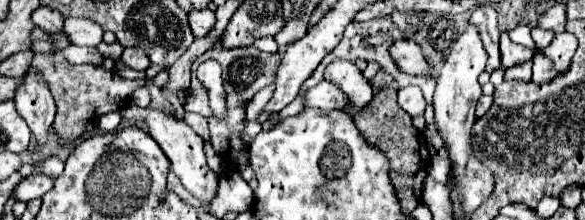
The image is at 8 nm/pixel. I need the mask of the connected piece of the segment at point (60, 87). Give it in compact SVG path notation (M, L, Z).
M61 52L35 54L33 64L37 70L41 70L41 74L47 80L47 86L53 94L53 100L57 104L57 116L53 122L53 130L57 132L63 146L73 144L75 140L83 138L83 134L87 132L85 126L91 120L97 120L105 112L119 110L123 104L129 102L131 94L137 88L145 86L145 82L147 82L147 78L145 80L125 80L125 78L117 76L115 72L105 70L103 66L93 66L93 64L73 66L63 58Z

